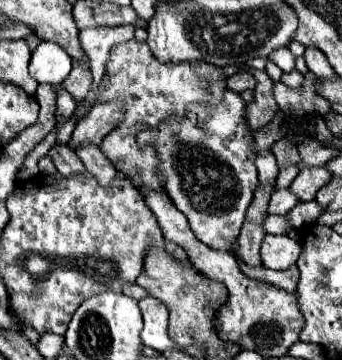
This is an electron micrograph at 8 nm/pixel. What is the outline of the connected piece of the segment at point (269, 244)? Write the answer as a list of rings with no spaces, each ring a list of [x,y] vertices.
[[[266,235],[262,241],[262,263],[268,269],[288,269],[298,261],[302,247],[288,235]]]

